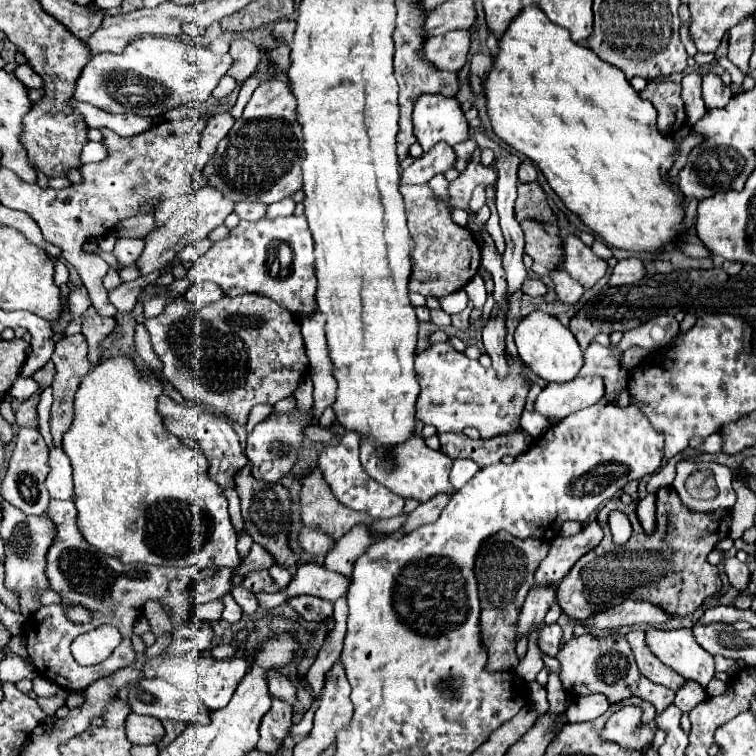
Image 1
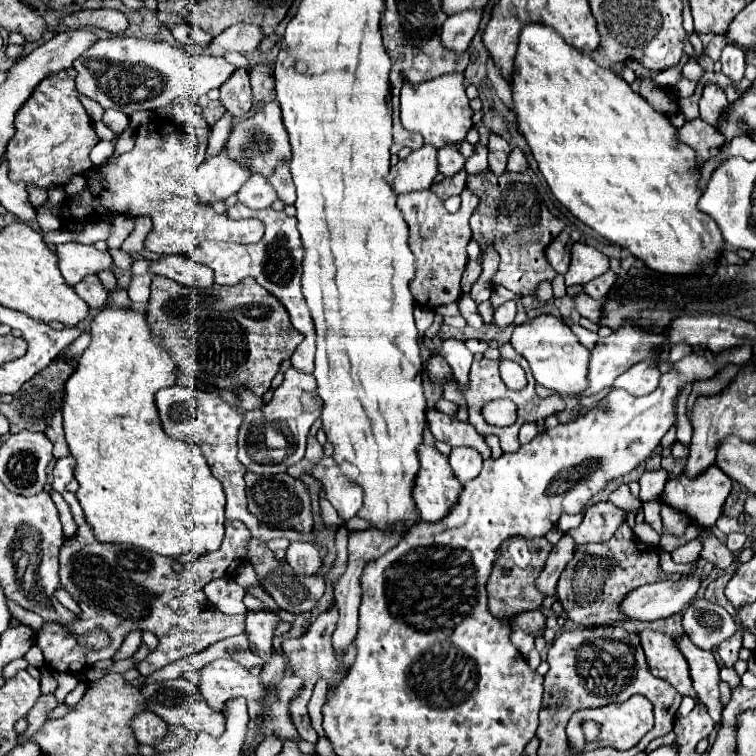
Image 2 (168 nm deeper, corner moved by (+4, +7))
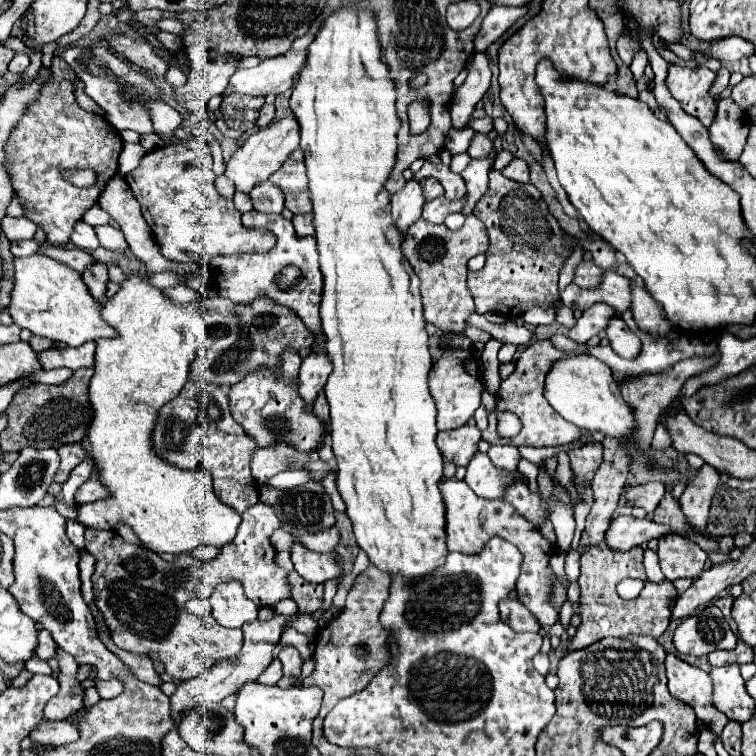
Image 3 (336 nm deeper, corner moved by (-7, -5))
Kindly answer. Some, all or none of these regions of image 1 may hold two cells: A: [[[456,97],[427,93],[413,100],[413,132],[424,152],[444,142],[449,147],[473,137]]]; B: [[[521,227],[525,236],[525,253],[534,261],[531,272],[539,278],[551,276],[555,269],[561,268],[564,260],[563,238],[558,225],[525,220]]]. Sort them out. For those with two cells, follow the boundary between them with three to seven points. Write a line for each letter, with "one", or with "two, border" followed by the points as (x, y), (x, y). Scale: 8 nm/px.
A: one
B: one

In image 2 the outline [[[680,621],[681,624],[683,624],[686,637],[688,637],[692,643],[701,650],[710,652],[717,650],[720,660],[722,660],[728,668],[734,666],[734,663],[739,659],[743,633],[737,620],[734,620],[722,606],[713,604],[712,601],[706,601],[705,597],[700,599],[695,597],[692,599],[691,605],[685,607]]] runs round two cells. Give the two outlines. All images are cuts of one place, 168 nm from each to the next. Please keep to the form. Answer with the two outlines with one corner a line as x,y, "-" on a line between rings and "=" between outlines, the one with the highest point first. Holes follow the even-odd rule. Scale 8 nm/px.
705,597
692,599
680,621
686,637
701,650
710,652
720,649
741,627
722,606
706,601
=
741,628
737,629
737,634
730,637
728,641
724,641
720,649
717,650
720,660
722,660
728,668
732,668
734,663
739,659
739,650
742,647
743,641
742,634

